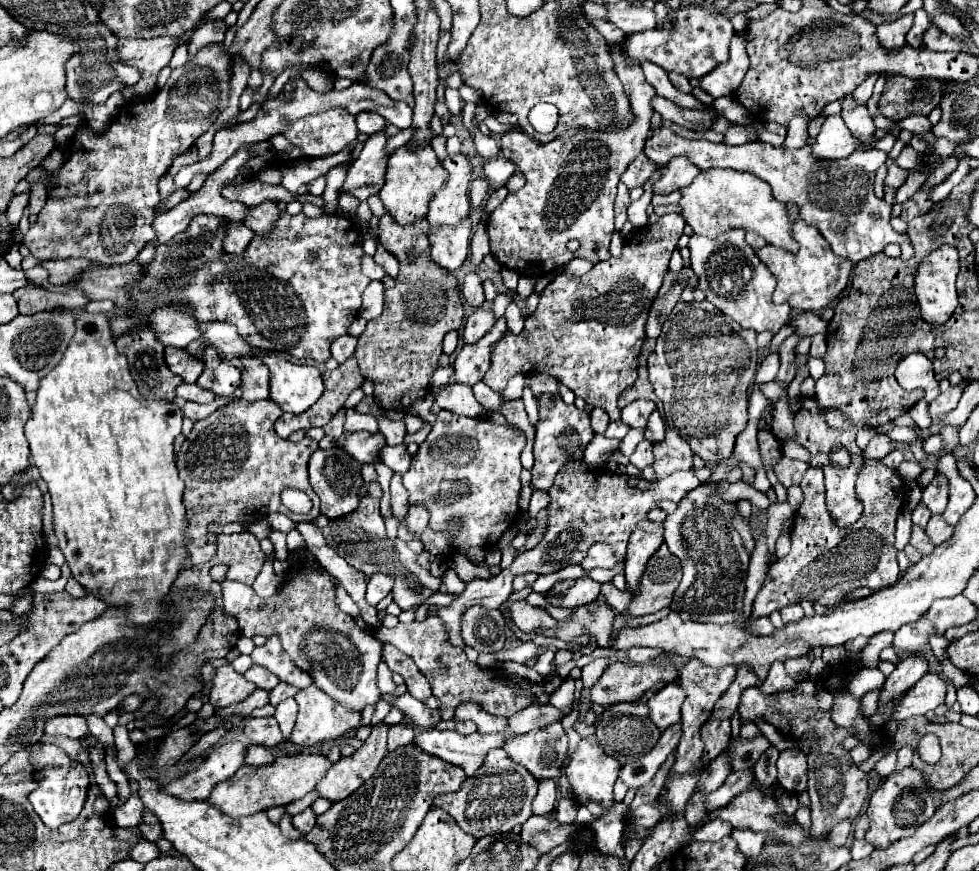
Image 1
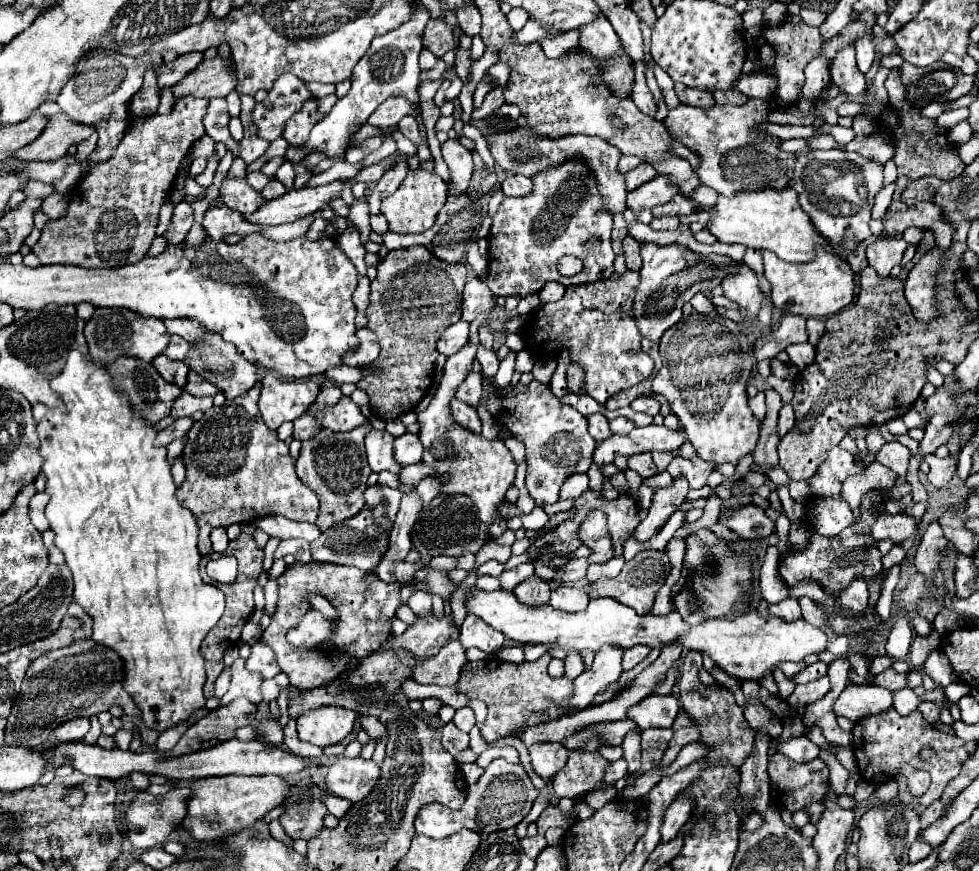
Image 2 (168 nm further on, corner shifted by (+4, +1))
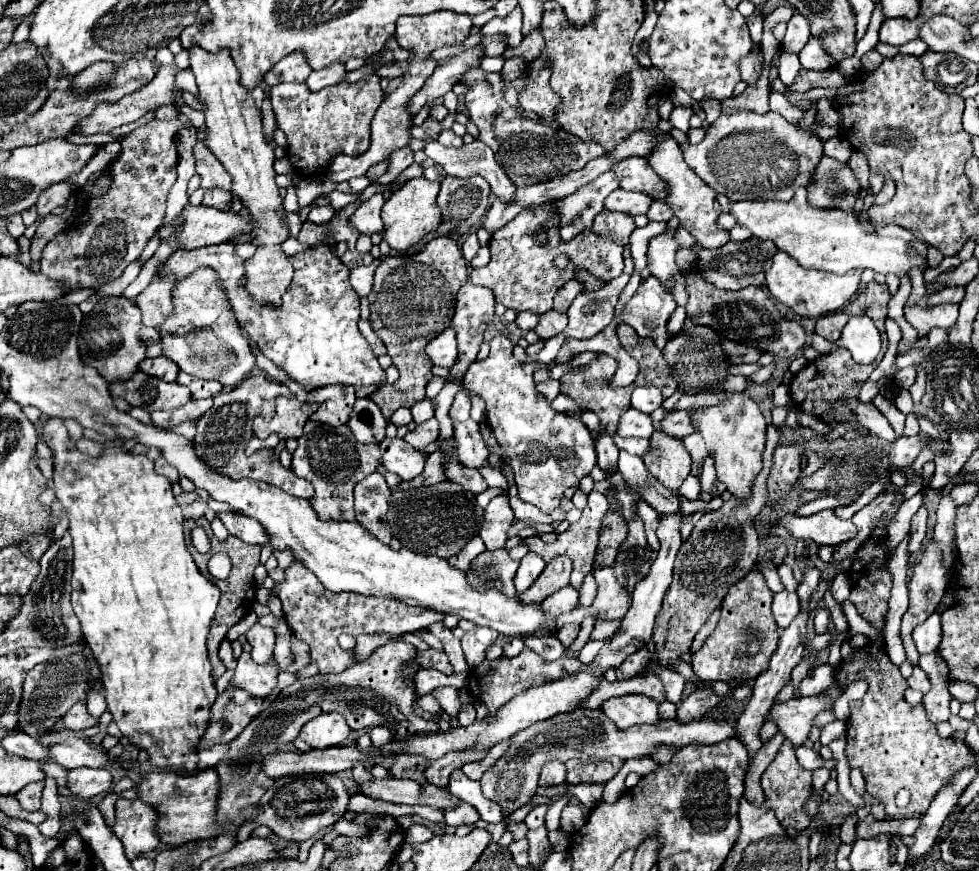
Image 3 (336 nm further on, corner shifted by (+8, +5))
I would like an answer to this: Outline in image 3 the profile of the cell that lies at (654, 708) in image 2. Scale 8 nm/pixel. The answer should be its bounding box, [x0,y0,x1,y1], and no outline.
[600,694,658,730]

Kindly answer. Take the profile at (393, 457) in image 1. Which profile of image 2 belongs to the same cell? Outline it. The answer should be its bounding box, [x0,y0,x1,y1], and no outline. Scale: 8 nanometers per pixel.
[394,434,422,466]

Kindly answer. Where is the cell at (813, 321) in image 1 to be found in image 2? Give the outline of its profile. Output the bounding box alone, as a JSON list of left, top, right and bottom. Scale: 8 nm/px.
[754,314,807,360]

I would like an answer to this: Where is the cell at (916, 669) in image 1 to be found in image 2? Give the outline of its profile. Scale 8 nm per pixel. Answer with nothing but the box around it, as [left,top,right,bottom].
[910,630,940,668]

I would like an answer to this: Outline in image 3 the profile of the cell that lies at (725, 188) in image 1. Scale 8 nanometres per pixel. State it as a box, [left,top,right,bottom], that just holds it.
[730,188,930,278]

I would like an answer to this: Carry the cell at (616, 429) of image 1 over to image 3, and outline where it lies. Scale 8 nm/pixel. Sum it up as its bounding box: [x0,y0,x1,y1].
[618,410,654,438]

